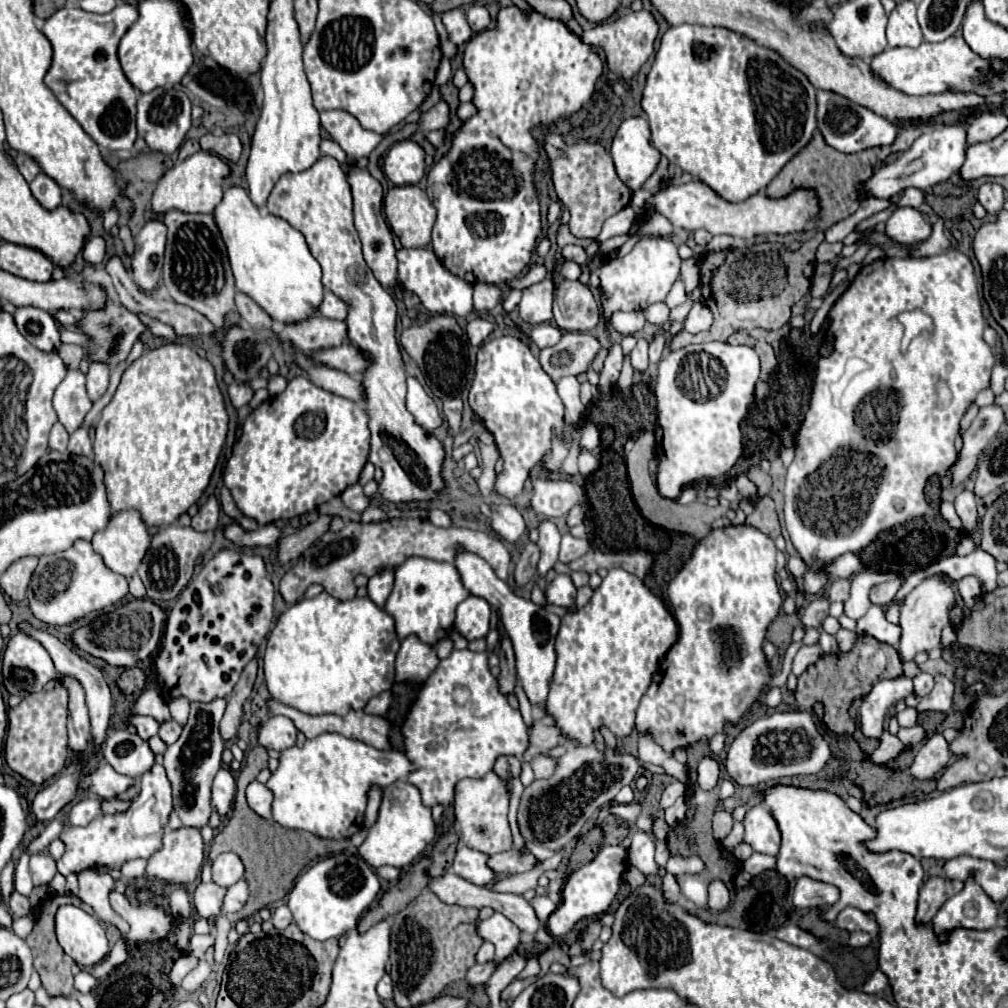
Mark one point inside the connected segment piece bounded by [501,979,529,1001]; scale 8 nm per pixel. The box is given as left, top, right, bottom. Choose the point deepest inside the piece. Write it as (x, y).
(515, 987)

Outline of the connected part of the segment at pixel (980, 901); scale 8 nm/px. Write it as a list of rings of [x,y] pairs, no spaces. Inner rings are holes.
[[[967,877],[965,887],[943,903],[931,923],[941,937],[957,927],[993,929],[997,925],[997,905],[985,895],[973,877]]]

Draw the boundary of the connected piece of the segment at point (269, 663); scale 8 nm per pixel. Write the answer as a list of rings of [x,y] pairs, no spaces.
[[[319,593],[313,599],[301,599],[279,615],[275,629],[269,633],[267,649],[263,655],[265,683],[273,699],[295,707],[307,715],[335,713],[343,715],[351,709],[363,709],[363,705],[393,687],[395,681],[395,655],[399,651],[399,639],[395,635],[395,621],[369,597],[355,597],[351,601],[339,601],[329,593]]]

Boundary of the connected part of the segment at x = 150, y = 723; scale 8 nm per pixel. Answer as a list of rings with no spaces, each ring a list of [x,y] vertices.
[[[129,717],[127,719],[127,723],[133,723],[135,725],[135,729],[137,729],[137,733],[139,733],[139,737],[141,739],[149,739],[149,737],[153,737],[153,735],[157,735],[157,731],[159,731],[159,723],[153,719],[153,717]]]

